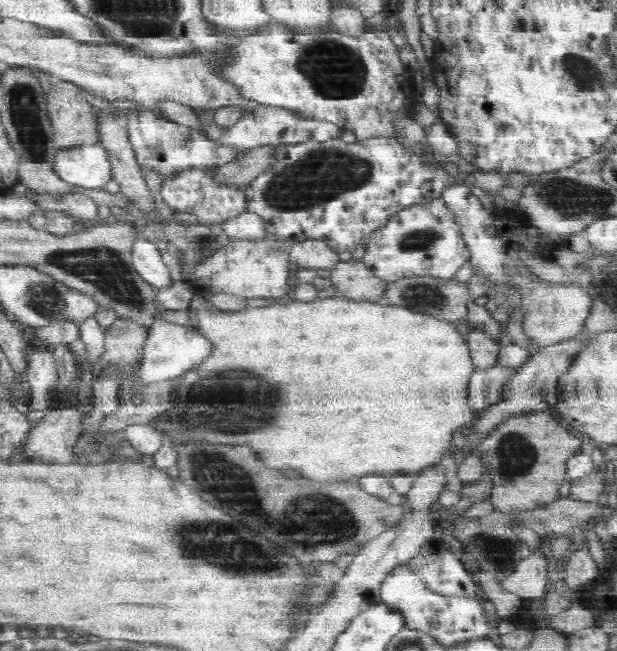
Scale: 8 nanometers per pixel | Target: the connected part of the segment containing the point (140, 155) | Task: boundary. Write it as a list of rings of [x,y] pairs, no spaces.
[[[152,114],[132,116],[125,125],[142,175],[145,176],[145,172],[156,172],[162,179],[161,182],[192,171],[216,170],[219,166],[241,159],[248,151],[246,148],[237,148],[229,142],[214,140],[198,128],[168,120],[156,120]]]

